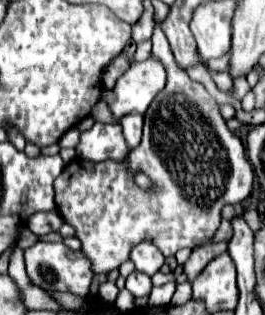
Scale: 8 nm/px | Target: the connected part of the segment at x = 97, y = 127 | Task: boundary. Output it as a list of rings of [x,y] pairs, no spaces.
[[[95,122],[91,130],[81,134],[75,150],[79,158],[87,158],[93,162],[103,162],[103,160],[125,162],[125,158],[129,156],[129,146],[123,138],[119,124]]]

